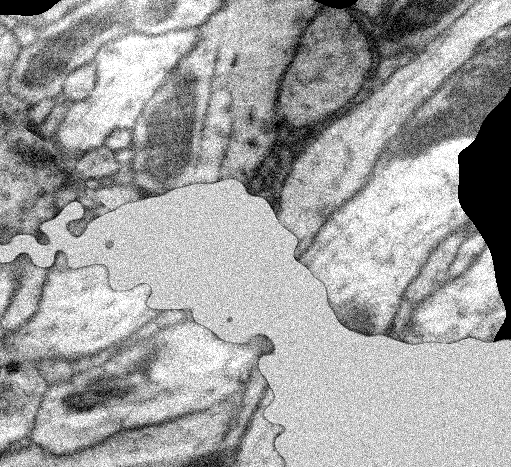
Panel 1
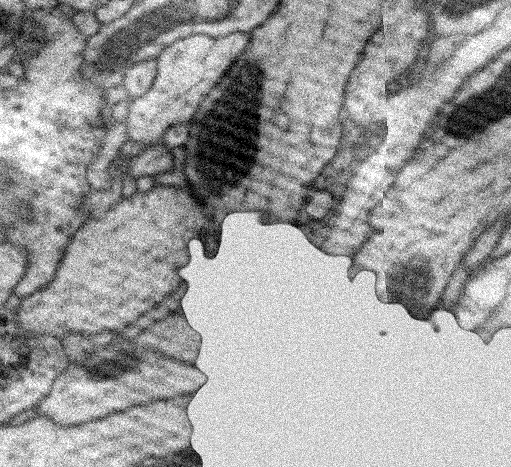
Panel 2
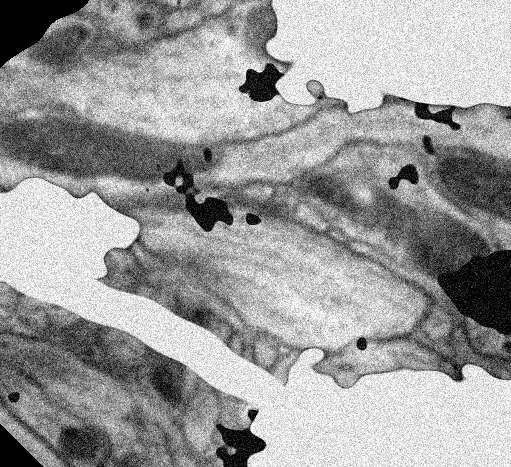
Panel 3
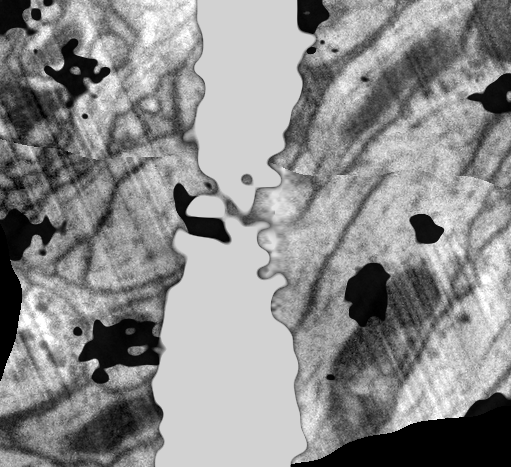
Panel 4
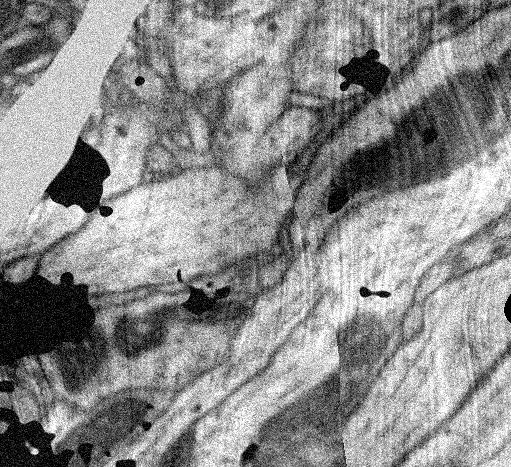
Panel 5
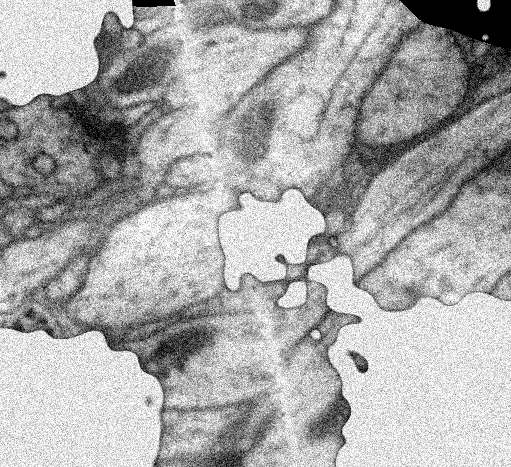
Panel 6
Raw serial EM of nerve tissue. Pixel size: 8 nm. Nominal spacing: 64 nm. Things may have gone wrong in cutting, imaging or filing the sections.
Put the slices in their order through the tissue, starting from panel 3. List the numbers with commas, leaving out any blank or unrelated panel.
3, 5, 4, 6, 1, 2

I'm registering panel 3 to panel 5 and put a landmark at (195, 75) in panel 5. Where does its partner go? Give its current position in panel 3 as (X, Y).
(158, 407)

